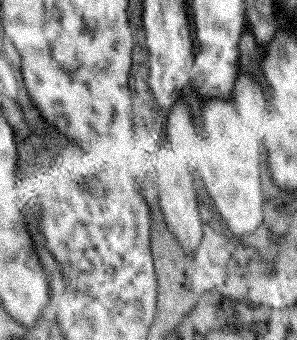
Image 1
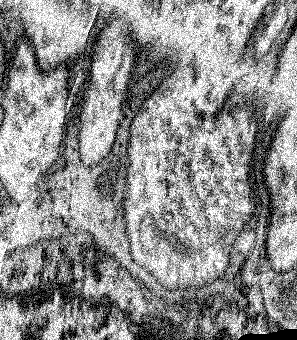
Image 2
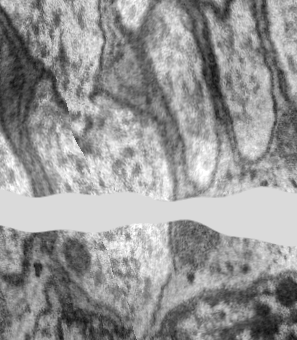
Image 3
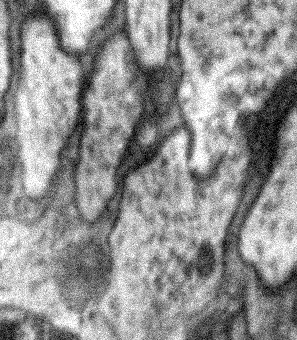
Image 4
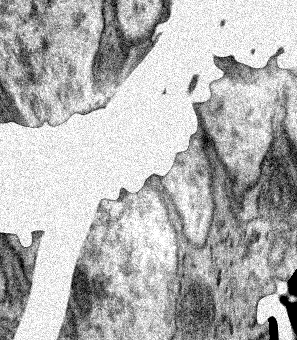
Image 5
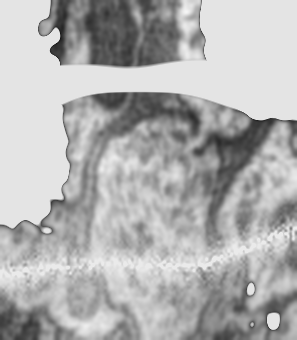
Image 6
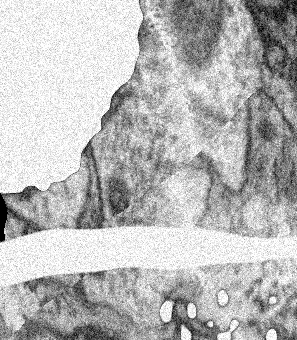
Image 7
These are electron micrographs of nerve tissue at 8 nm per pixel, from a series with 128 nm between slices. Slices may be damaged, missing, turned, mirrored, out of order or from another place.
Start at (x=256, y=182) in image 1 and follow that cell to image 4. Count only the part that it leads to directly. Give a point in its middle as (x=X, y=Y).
(x=47, y=105)

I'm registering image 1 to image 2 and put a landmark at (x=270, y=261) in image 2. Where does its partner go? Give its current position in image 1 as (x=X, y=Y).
(x=39, y=304)

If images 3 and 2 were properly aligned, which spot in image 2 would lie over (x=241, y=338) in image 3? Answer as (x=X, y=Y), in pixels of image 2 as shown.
(x=57, y=304)

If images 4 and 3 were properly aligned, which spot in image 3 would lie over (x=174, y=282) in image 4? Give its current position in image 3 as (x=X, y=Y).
(x=117, y=265)

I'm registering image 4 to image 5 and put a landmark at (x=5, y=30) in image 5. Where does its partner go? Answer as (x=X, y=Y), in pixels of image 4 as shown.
(x=277, y=12)

